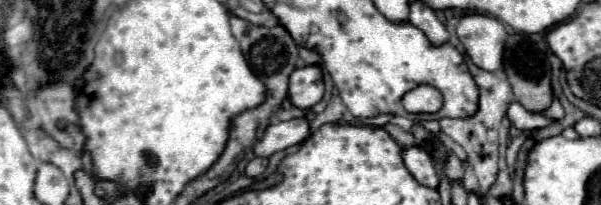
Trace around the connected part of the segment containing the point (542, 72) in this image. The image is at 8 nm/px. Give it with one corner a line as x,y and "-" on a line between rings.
513,34
507,40
507,50
505,50
505,74
513,86
515,100
529,112
543,112
549,108
553,100
553,90
551,90
551,68
547,66
545,50
541,50
529,34

